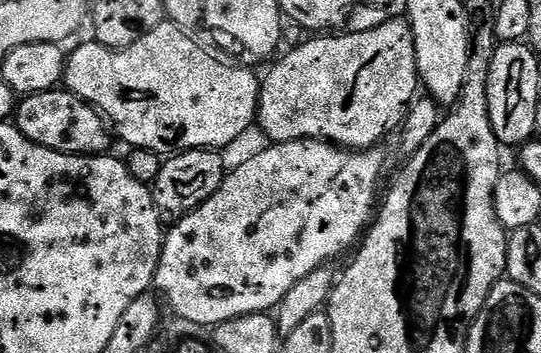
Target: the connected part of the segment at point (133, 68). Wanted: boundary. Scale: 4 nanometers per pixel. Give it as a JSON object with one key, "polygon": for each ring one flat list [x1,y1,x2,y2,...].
{"polygon":[[165,23,154,27,154,31,144,33,138,39,138,43,134,43,125,49,111,49,105,45,99,45,94,39,88,39,85,45,77,47,73,53,67,54,64,62,64,80,63,88,67,92,72,93,76,97,81,97,88,105,93,105,110,122,111,128,116,128,115,136,128,144,132,149,145,149,146,151,154,151,161,155,175,155,177,153,185,153,191,149,211,149,213,151,223,150,223,145,232,145,248,128,253,128,254,122,258,117,260,107,260,87,262,84,259,76,255,77,253,70,248,67,241,67,236,63,229,63,227,60,221,59,219,56,211,57,207,53,205,46,197,41,195,37,184,32,179,25]]}

